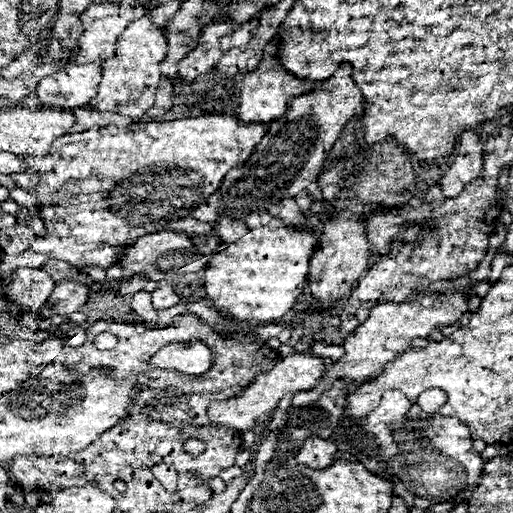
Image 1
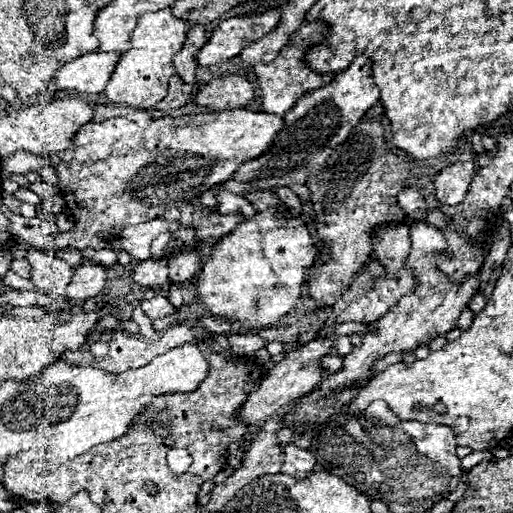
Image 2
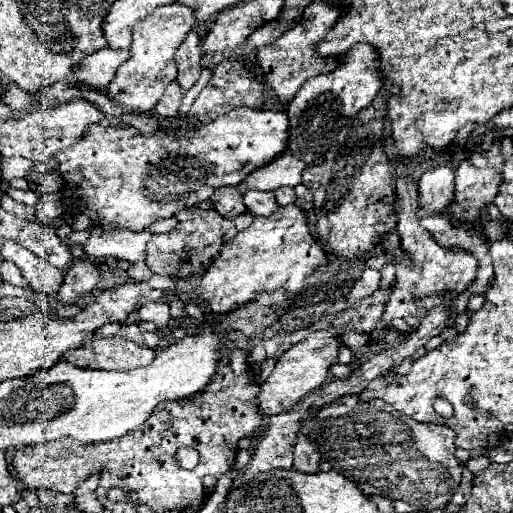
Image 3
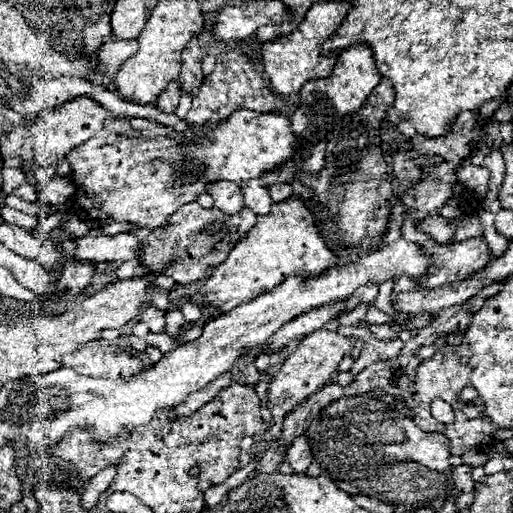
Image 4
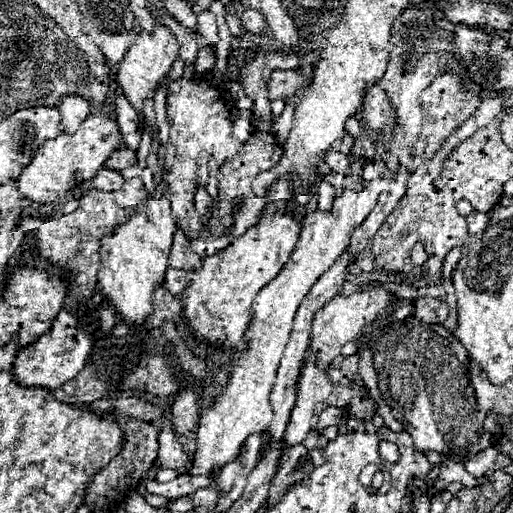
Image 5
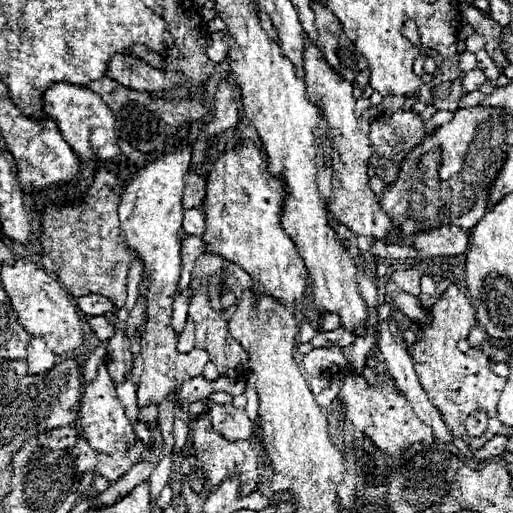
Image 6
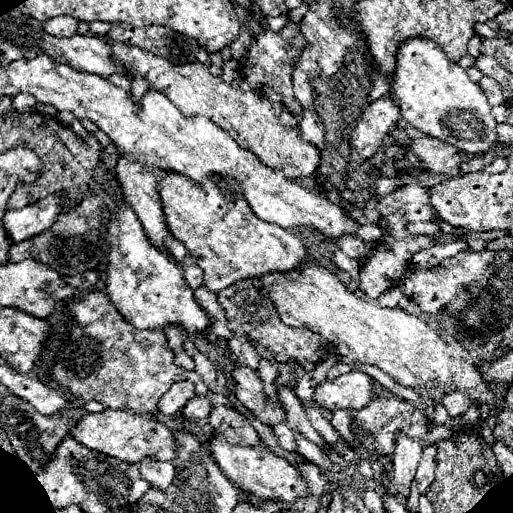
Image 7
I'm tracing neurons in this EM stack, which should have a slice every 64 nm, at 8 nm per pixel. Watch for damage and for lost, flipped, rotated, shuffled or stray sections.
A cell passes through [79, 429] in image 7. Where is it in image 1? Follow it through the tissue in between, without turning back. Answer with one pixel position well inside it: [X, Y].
[129, 82]

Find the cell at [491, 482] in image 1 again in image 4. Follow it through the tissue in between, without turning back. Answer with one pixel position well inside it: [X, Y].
[493, 502]

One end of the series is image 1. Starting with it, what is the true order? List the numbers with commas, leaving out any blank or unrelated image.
1, 2, 3, 4, 5, 6, 7

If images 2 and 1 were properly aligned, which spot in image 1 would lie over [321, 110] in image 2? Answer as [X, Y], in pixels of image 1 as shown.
[308, 114]

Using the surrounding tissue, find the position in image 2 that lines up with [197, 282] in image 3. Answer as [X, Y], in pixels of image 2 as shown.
[198, 280]

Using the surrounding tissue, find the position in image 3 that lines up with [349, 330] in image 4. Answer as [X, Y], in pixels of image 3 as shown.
[347, 328]

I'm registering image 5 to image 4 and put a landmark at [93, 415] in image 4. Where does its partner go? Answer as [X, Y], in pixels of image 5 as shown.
[426, 100]

